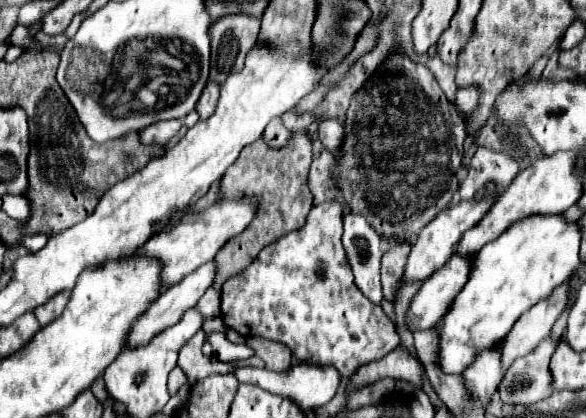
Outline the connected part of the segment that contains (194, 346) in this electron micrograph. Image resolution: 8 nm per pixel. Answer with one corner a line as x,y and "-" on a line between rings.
199,331
193,339
189,339
189,343
181,349
181,355
179,355
179,367
187,375
189,385
195,385
197,381
205,379
205,375
233,373
237,369
235,363
221,363
217,359
213,363
213,359
201,353
201,347
203,347
203,331

